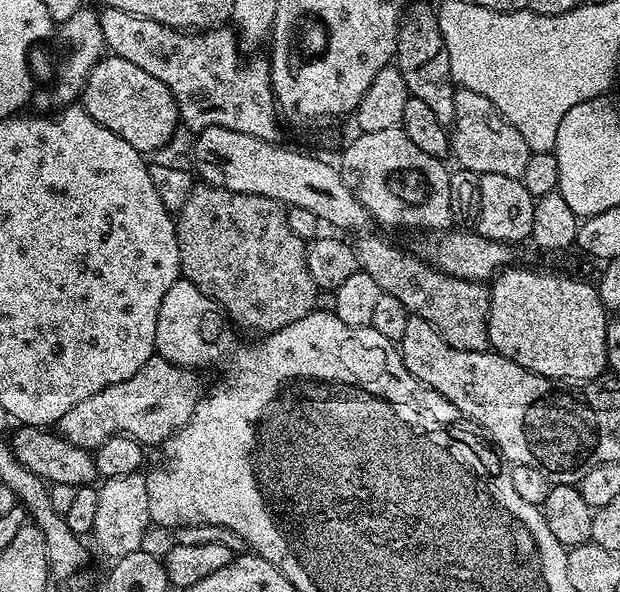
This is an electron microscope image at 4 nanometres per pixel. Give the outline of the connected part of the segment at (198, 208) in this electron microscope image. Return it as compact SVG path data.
M200 181L175 220L183 278L211 295L231 318L271 333L314 310L318 288L308 268L308 248L289 225L285 204Z

